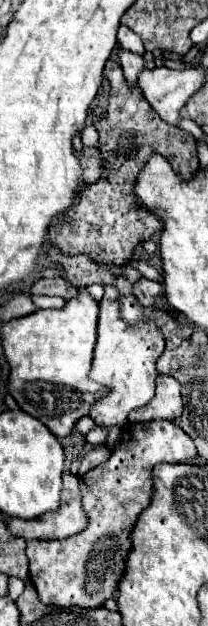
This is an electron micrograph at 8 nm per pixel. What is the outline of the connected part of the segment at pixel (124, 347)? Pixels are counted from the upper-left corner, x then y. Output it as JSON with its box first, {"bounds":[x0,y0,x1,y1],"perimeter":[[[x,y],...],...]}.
{"bounds":[89,286,165,426],"perimeter":[[[105,286],[105,296],[101,300],[101,314],[99,314],[99,330],[97,330],[97,346],[93,356],[91,378],[109,384],[111,392],[101,398],[101,402],[93,404],[89,416],[99,426],[123,426],[127,424],[127,416],[131,410],[145,406],[155,396],[155,378],[159,376],[155,370],[157,358],[165,350],[163,332],[157,328],[153,320],[141,322],[125,322],[119,312],[119,292],[117,286]]]}

